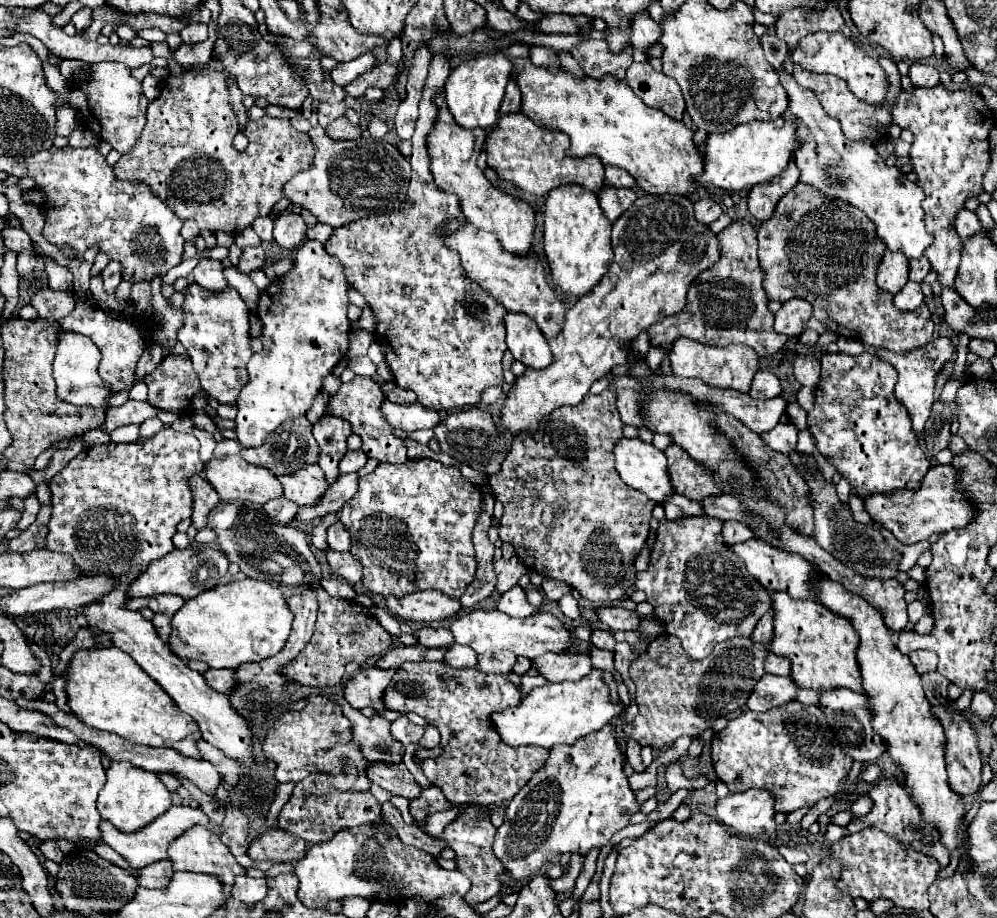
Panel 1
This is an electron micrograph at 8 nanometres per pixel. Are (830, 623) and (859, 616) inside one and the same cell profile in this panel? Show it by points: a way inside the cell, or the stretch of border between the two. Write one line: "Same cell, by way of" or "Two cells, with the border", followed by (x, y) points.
Two cells, with the border (818, 601), (832, 612), (848, 618), (856, 632), (858, 632), (860, 643), (856, 654), (862, 673), (865, 693)

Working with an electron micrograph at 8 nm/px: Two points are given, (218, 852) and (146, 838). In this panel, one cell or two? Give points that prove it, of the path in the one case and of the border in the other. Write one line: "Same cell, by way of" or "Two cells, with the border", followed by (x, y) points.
Two cells, with the border (169, 859), (167, 851), (170, 844), (194, 826), (203, 826), (221, 837)

